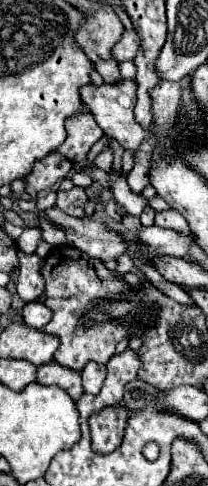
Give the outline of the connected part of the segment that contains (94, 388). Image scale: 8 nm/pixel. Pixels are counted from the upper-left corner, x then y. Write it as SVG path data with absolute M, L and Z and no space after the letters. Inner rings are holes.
M87 363L85 369L81 371L81 377L83 377L83 387L85 387L85 393L91 393L91 395L97 395L103 387L103 381L105 381L105 375L107 375L107 369L105 365L99 365L99 363Z

